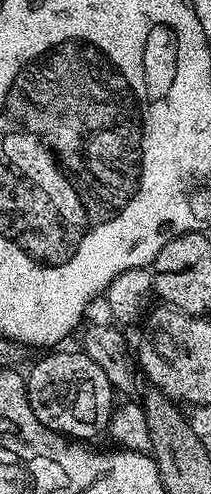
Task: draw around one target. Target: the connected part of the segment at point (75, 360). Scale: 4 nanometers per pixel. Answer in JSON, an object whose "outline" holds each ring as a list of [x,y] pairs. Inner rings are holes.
{"outline":[[[47,352],[43,359],[31,370],[31,375],[26,375],[27,399],[33,410],[33,416],[41,422],[45,428],[56,430],[58,434],[65,434],[76,440],[95,440],[99,433],[108,429],[113,405],[111,406],[111,394],[113,387],[105,372],[85,352],[79,354],[55,354],[59,352]]]}

